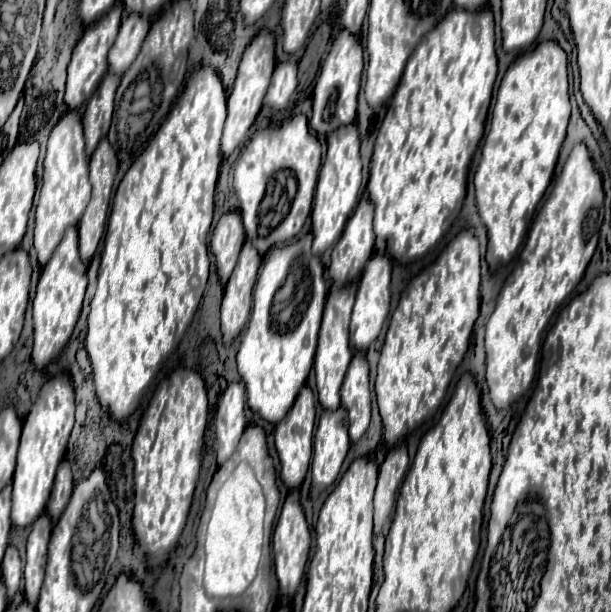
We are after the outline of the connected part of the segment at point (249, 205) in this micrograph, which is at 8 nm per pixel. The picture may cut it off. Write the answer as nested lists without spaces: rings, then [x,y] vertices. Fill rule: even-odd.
[[[302,112],[292,114],[292,118],[288,122],[284,122],[280,128],[262,128],[262,130],[258,130],[248,140],[248,144],[242,148],[240,156],[234,162],[234,188],[236,188],[238,200],[240,200],[240,212],[242,212],[246,238],[254,244],[254,248],[260,254],[264,254],[268,248],[272,248],[276,244],[282,244],[282,242],[294,238],[300,232],[302,224],[306,222],[306,218],[312,210],[312,198],[314,198],[314,188],[316,188],[316,180],[318,180],[320,162],[322,162],[320,142],[310,136],[308,120]],[[278,170],[292,170],[298,188],[296,188],[296,198],[290,202],[290,228],[286,228],[286,230],[278,228],[278,232],[268,242],[266,240],[268,236],[258,234],[258,206],[260,206],[264,194],[266,194],[268,180]]]

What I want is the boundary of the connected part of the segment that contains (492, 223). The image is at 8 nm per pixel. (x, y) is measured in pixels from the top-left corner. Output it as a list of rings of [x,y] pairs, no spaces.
[[[544,40],[534,50],[520,54],[500,82],[490,132],[486,134],[474,176],[478,214],[488,230],[486,258],[492,270],[510,262],[516,254],[534,210],[552,180],[570,118],[566,64],[564,50],[556,42]]]

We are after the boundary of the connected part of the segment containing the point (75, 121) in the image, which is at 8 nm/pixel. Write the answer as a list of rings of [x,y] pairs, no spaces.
[[[70,110],[56,122],[54,130],[50,130],[44,158],[44,184],[40,190],[40,200],[36,206],[36,226],[34,226],[34,248],[38,252],[38,260],[44,266],[52,256],[54,248],[62,240],[62,234],[68,226],[76,226],[88,200],[90,200],[90,180],[86,174],[88,158],[84,150],[82,136],[82,116],[80,110]]]

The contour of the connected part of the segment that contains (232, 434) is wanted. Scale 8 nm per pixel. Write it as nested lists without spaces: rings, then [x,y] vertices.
[[[244,382],[228,384],[228,388],[218,400],[216,416],[214,416],[214,434],[218,442],[218,450],[216,450],[218,464],[224,464],[236,452],[238,440],[246,428],[244,402],[246,402]]]

